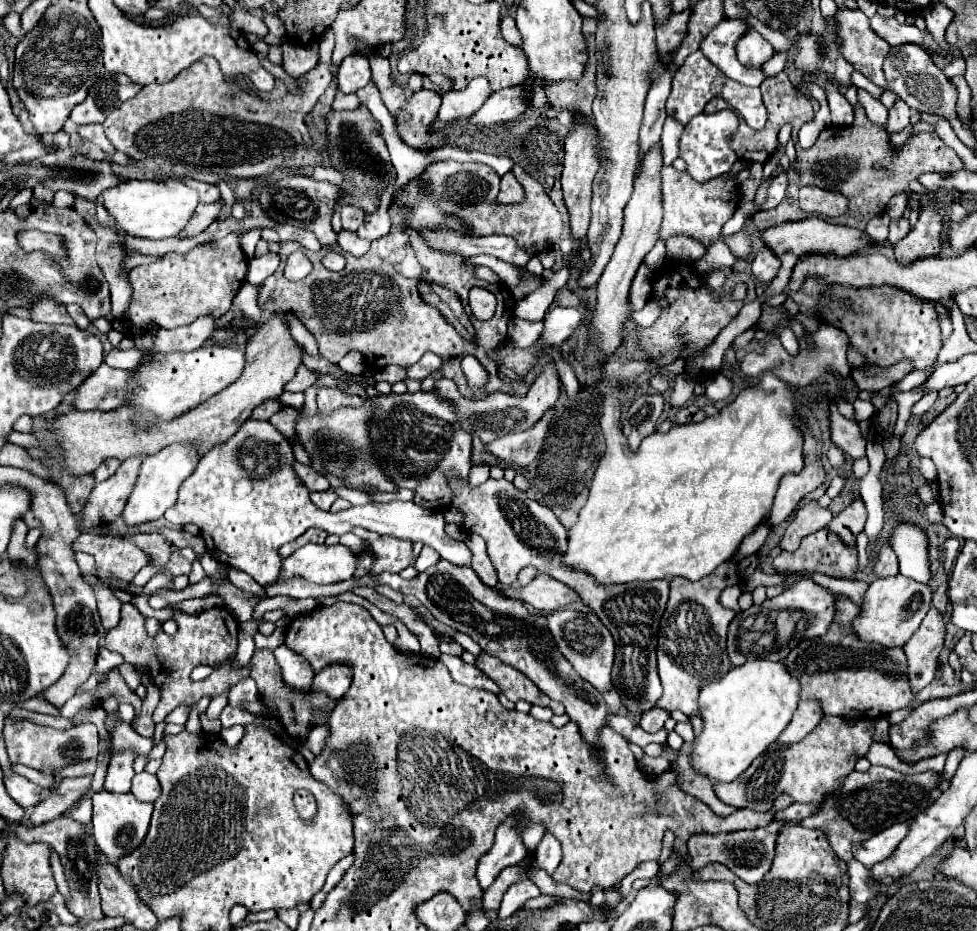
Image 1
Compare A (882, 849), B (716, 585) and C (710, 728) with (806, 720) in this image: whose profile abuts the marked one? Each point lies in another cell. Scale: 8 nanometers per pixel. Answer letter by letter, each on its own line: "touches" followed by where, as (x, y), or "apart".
A: apart
B: apart
C: touches (789, 721)

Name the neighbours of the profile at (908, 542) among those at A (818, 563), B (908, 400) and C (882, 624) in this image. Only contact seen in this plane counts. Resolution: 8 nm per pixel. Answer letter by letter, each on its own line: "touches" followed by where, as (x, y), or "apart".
A: apart
B: apart
C: touches (912, 578)

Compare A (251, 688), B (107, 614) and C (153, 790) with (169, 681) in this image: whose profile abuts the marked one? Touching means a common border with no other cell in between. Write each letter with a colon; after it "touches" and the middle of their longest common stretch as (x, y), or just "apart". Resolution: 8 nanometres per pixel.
A: touches (238, 682)
B: touches (118, 620)
C: apart

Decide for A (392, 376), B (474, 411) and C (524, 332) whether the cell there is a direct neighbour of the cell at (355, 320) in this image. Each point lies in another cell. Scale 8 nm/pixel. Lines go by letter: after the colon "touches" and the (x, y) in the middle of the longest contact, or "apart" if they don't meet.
A: touches (389, 365)
B: touches (454, 383)
C: touches (507, 328)

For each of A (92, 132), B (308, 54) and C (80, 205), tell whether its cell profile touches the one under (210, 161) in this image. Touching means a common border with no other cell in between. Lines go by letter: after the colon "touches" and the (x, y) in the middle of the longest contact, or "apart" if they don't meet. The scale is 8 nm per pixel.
A: touches (107, 137)
B: touches (315, 65)
C: apart

